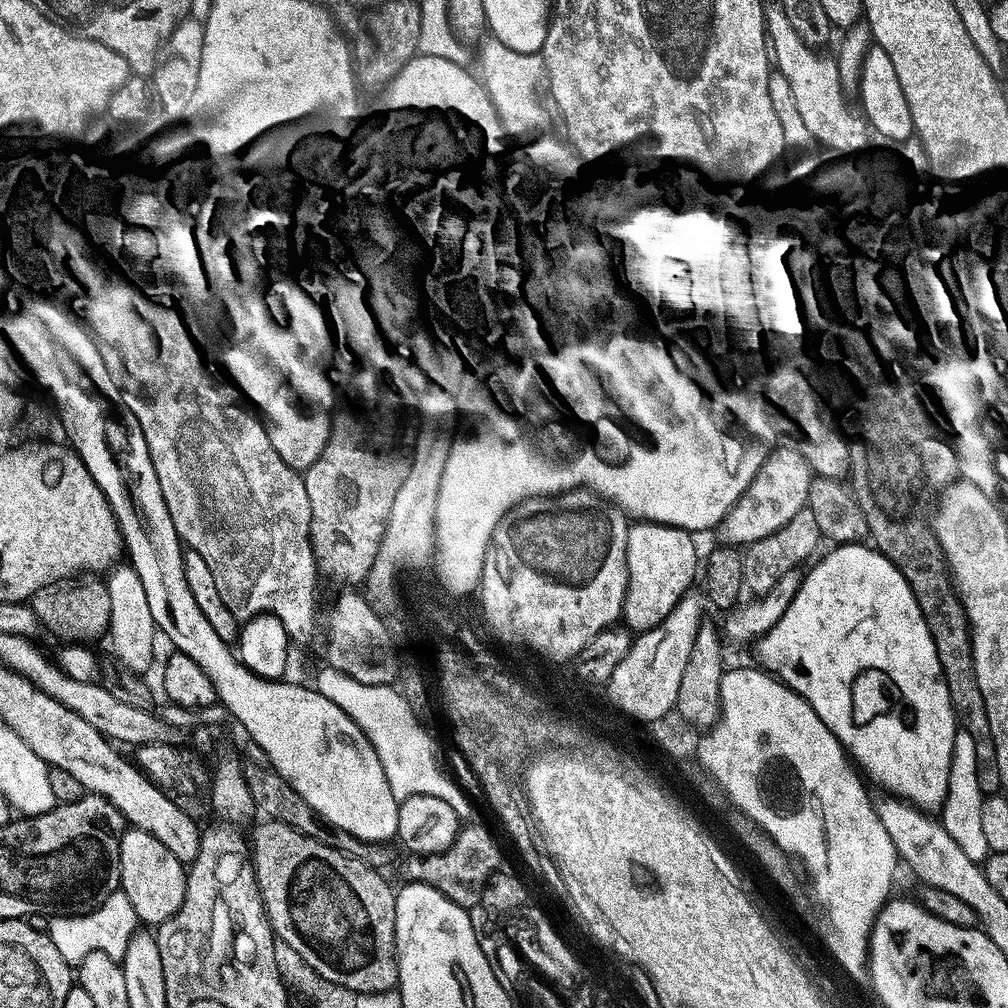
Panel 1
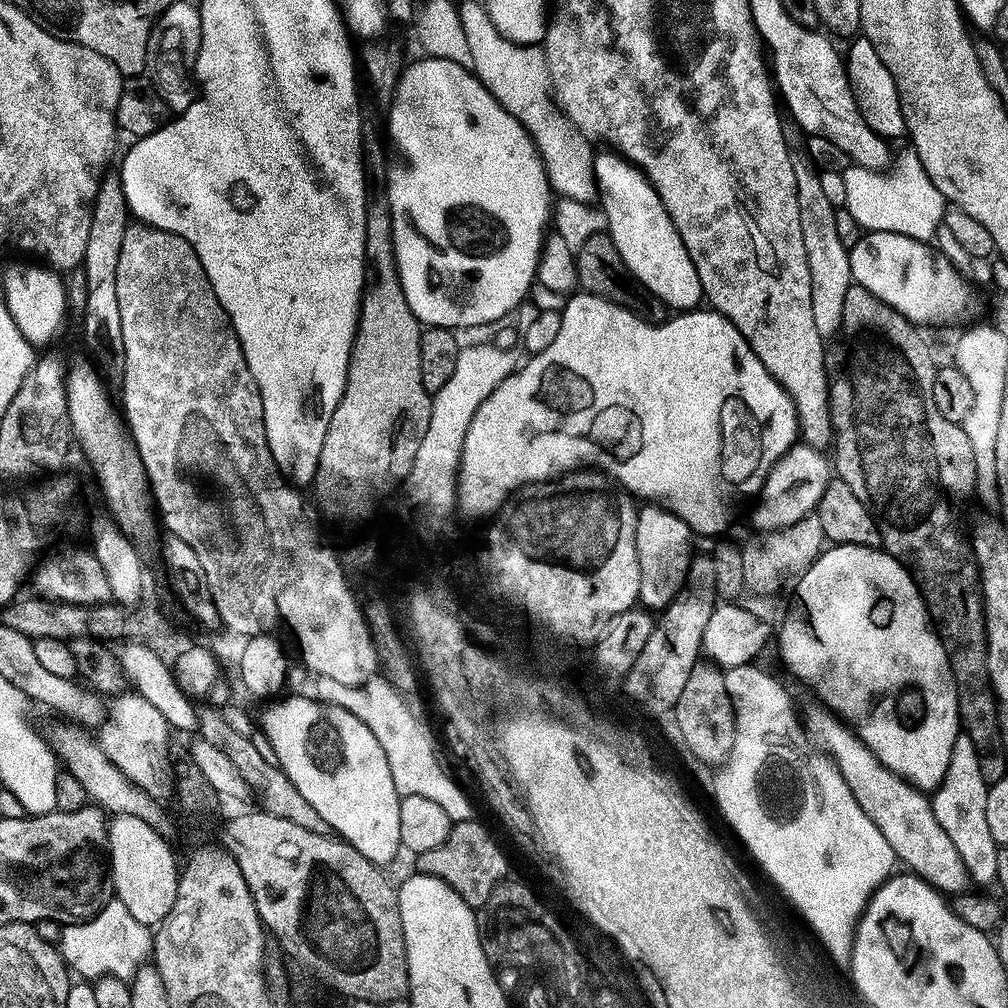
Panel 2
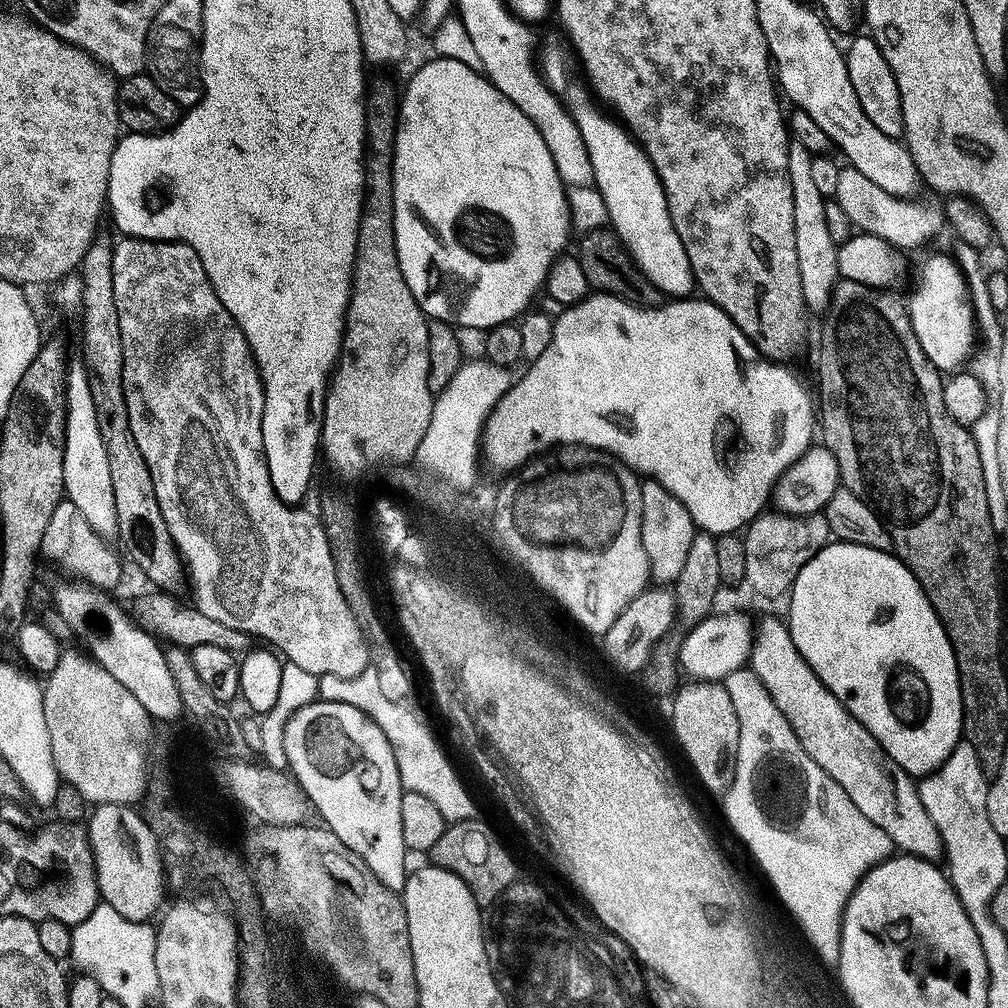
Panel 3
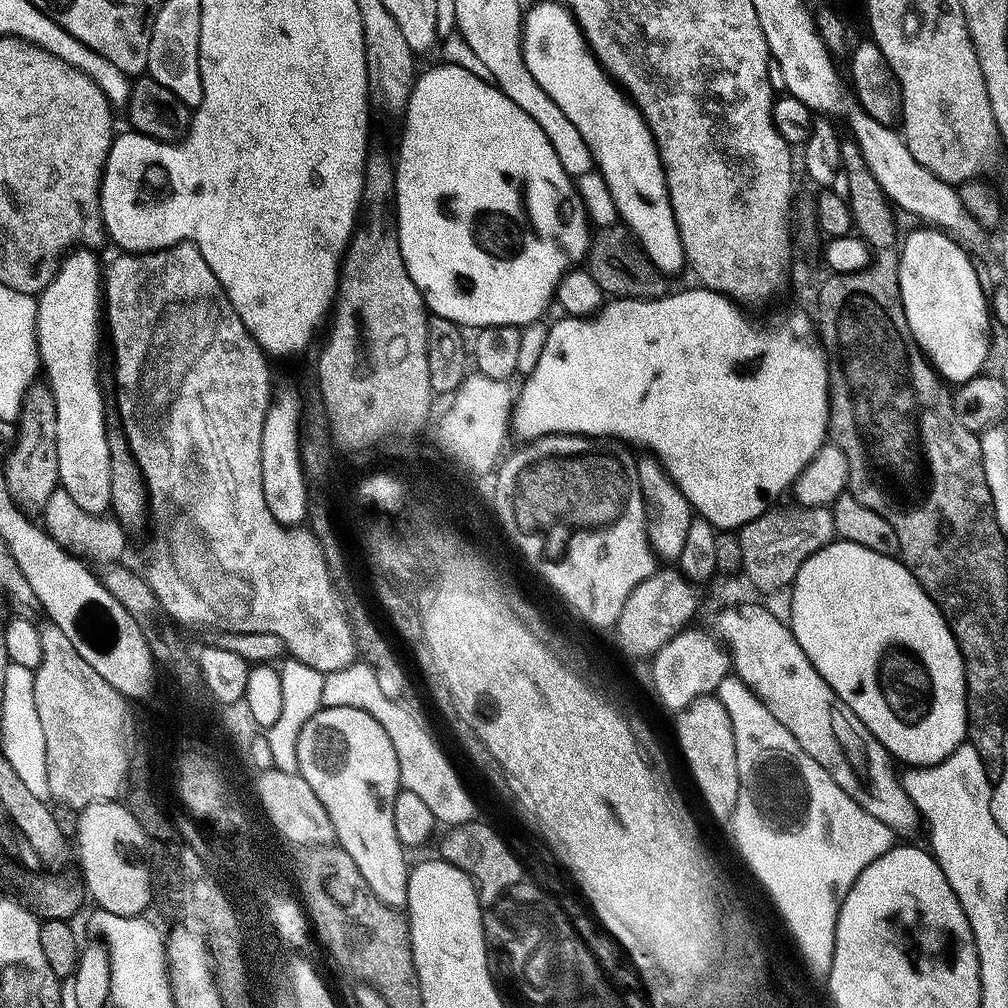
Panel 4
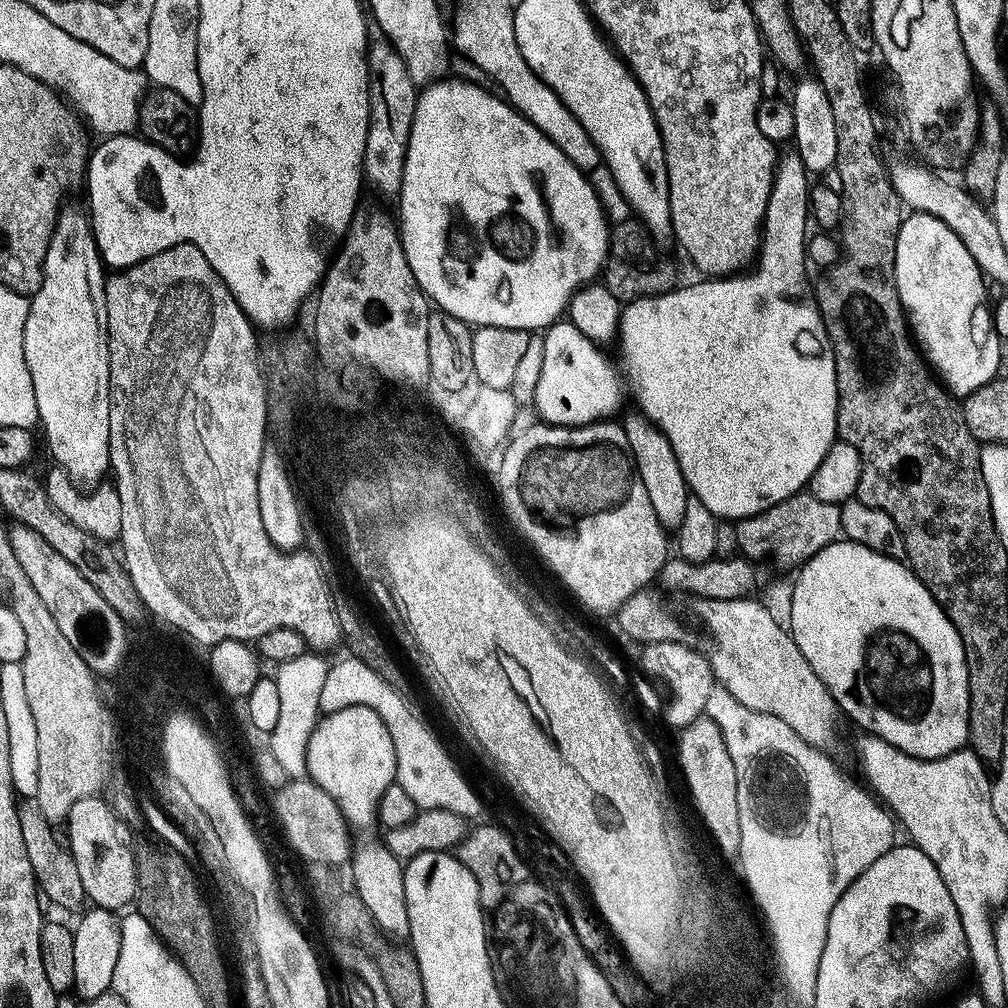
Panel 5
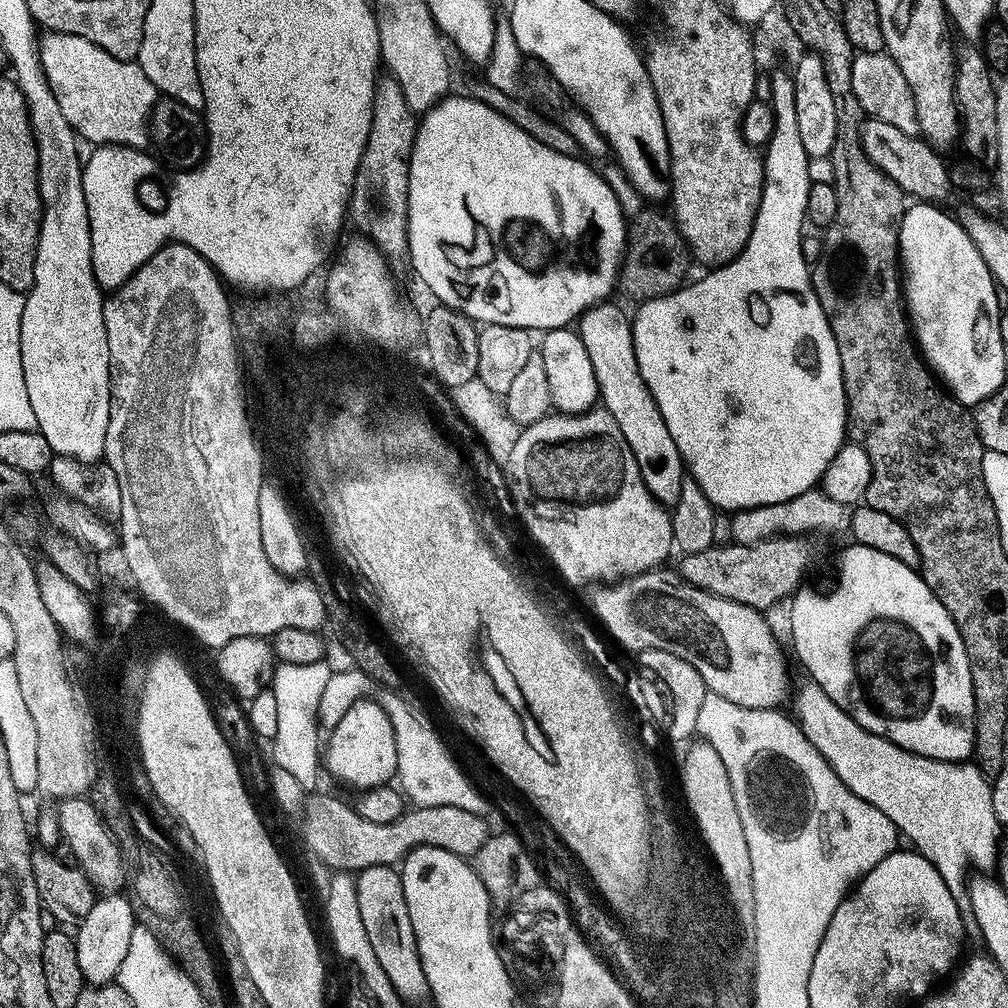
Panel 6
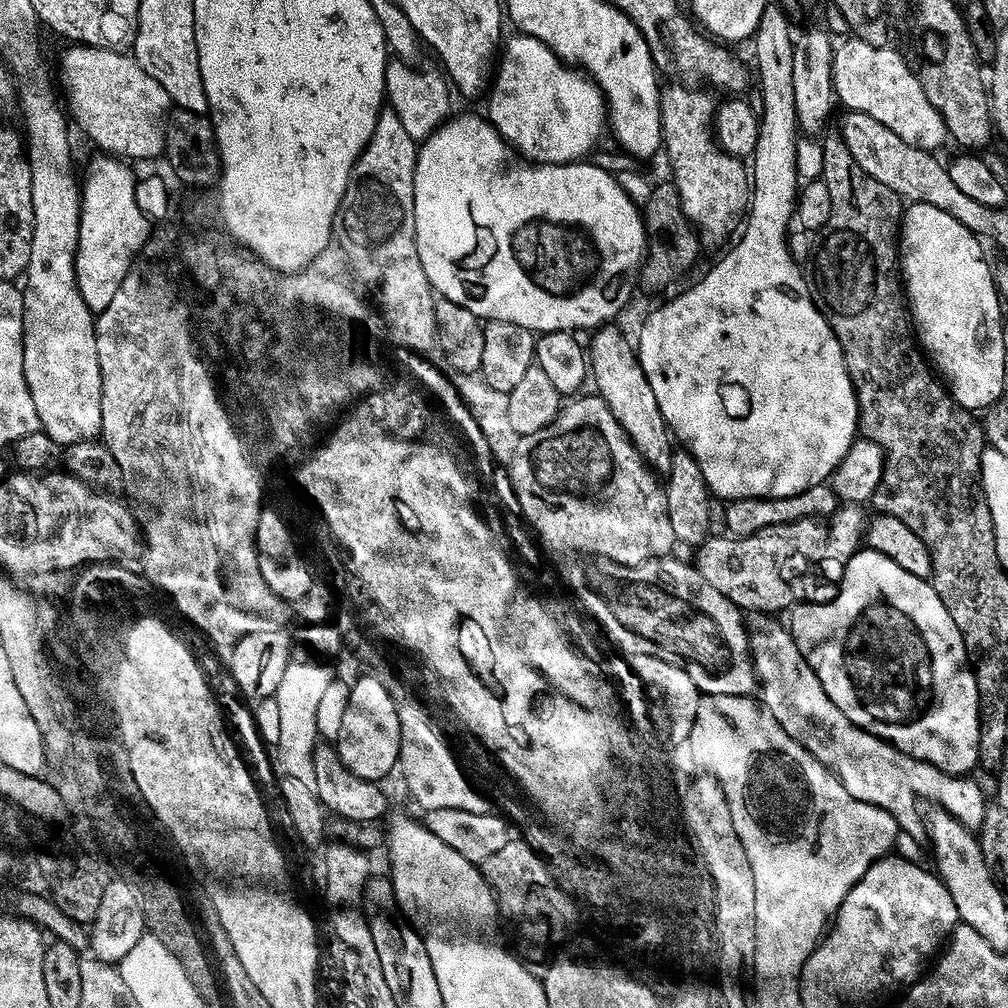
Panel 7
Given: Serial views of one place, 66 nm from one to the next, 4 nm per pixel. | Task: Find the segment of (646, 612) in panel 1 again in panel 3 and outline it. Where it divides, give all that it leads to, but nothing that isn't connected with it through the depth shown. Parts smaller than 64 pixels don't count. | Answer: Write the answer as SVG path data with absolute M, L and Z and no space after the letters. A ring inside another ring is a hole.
M645 479L640 485L642 498L642 546L646 546L648 571L657 585L671 585L678 578L679 571L685 565L686 554L698 529L690 518L690 510L666 490L658 481Z

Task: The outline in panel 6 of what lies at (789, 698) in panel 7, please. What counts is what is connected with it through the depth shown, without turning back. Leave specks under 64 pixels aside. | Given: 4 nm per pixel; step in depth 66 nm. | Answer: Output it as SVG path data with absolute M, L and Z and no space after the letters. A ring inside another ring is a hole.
M805 682L800 689L795 689L795 719L800 725L802 734L815 746L816 752L826 758L828 765L838 774L838 778L854 795L862 798L870 806L882 810L890 822L894 822L897 833L909 840L911 847L925 856L942 874L942 882L954 894L956 905L961 910L968 908L966 877L968 867L973 864L976 870L992 870L996 867L997 852L1002 843L1002 825L994 814L992 801L992 784L975 763L957 762L955 760L935 760L914 754L910 750L900 748L894 742L858 726L853 716L842 711L838 705L821 690L818 685Z

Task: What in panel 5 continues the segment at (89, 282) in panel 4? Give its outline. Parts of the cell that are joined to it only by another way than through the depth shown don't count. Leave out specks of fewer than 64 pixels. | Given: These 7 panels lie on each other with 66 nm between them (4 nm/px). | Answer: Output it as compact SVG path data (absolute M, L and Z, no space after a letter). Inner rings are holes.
M71 202L65 203L60 210L60 217L56 220L56 225L54 226L54 234L50 238L50 246L46 250L46 258L44 259L44 277L42 278L42 286L38 286L38 290L30 298L30 303L28 305L28 317L26 318L26 330L24 331L24 353L26 354L26 366L30 370L30 378L32 379L32 385L34 386L34 398L36 399L36 409L40 415L38 424L42 429L44 427L44 436L48 439L48 448L52 451L52 456L57 465L64 469L64 472L69 476L70 479L77 486L96 486L105 479L105 474L109 471L109 454L110 446L110 390L108 389L108 379L110 378L110 358L108 357L108 315L106 314L106 290L104 289L106 283L106 265L100 258L100 251L96 245L96 237L92 235L92 225L90 223L90 216L83 212L76 204L71 204Z

